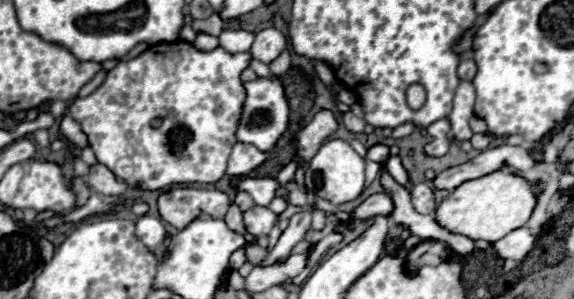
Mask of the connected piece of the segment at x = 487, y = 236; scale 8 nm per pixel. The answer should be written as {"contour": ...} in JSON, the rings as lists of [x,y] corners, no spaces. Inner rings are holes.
{"contour":[[[494,171],[490,175],[472,179],[456,187],[436,209],[436,221],[450,233],[460,233],[470,239],[484,239],[484,241],[498,241],[510,231],[528,223],[530,213],[536,205],[536,195],[532,191],[532,183],[506,173]]]}

